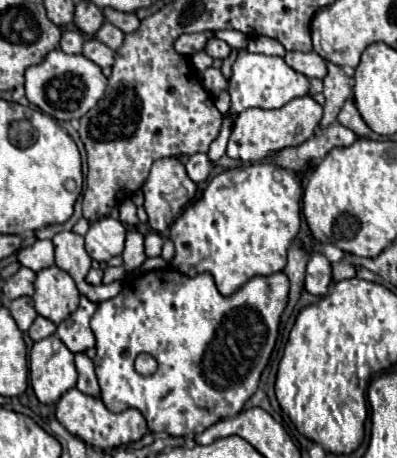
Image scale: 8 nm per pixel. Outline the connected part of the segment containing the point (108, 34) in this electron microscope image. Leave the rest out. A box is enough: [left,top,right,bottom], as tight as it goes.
[94,23,124,51]

